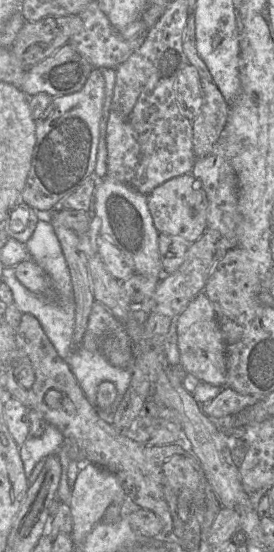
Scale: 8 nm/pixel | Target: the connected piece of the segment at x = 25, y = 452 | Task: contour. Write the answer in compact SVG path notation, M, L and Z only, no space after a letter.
M48 424L44 433L40 437L29 436L19 447L21 459L24 464L24 471L29 477L42 459L52 454L58 454L64 445L64 436L56 426Z

